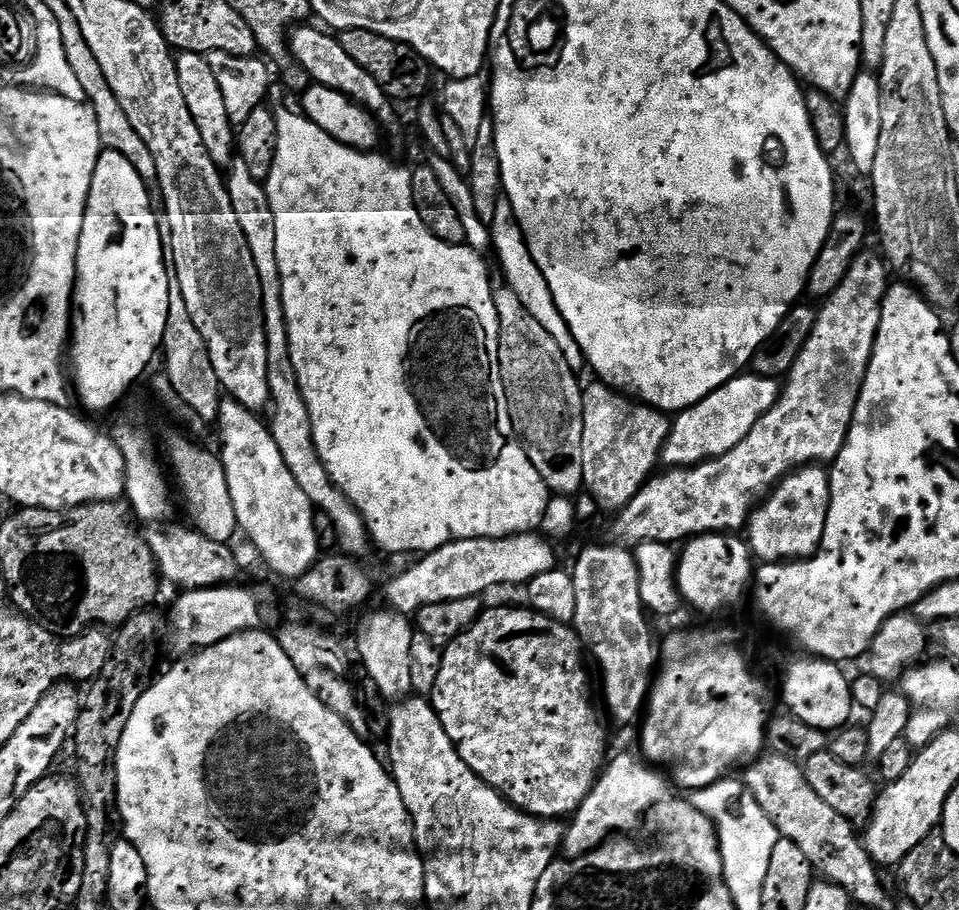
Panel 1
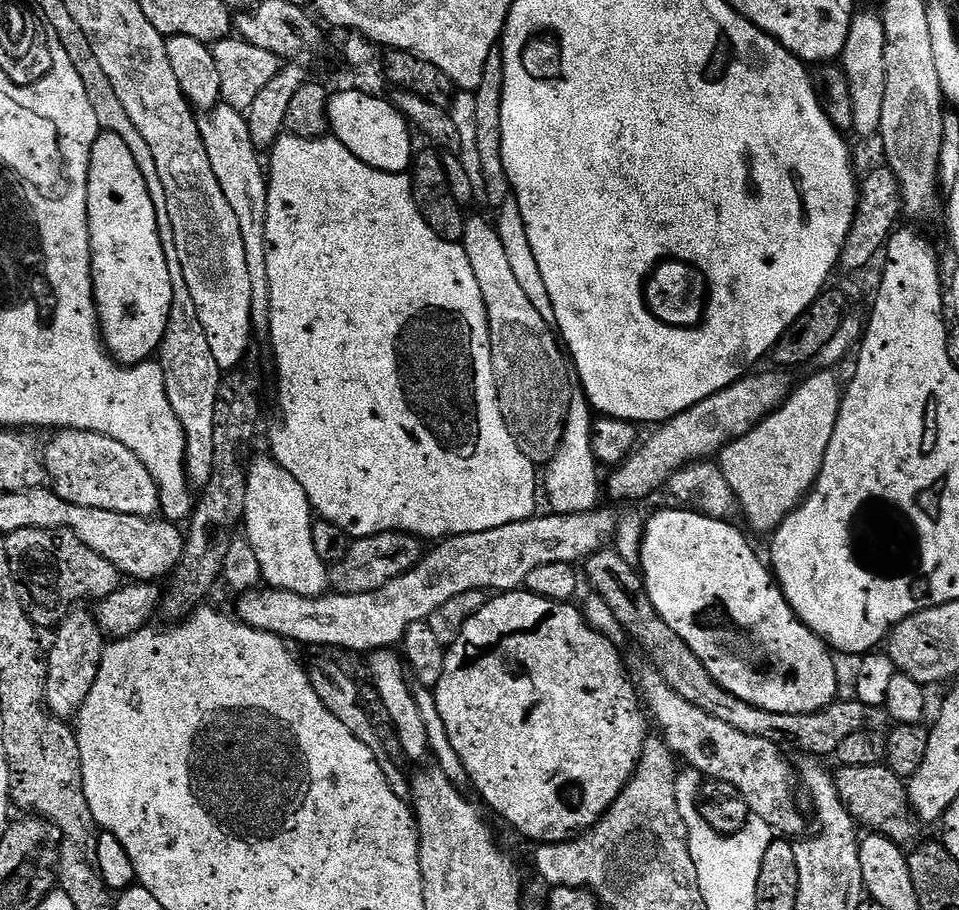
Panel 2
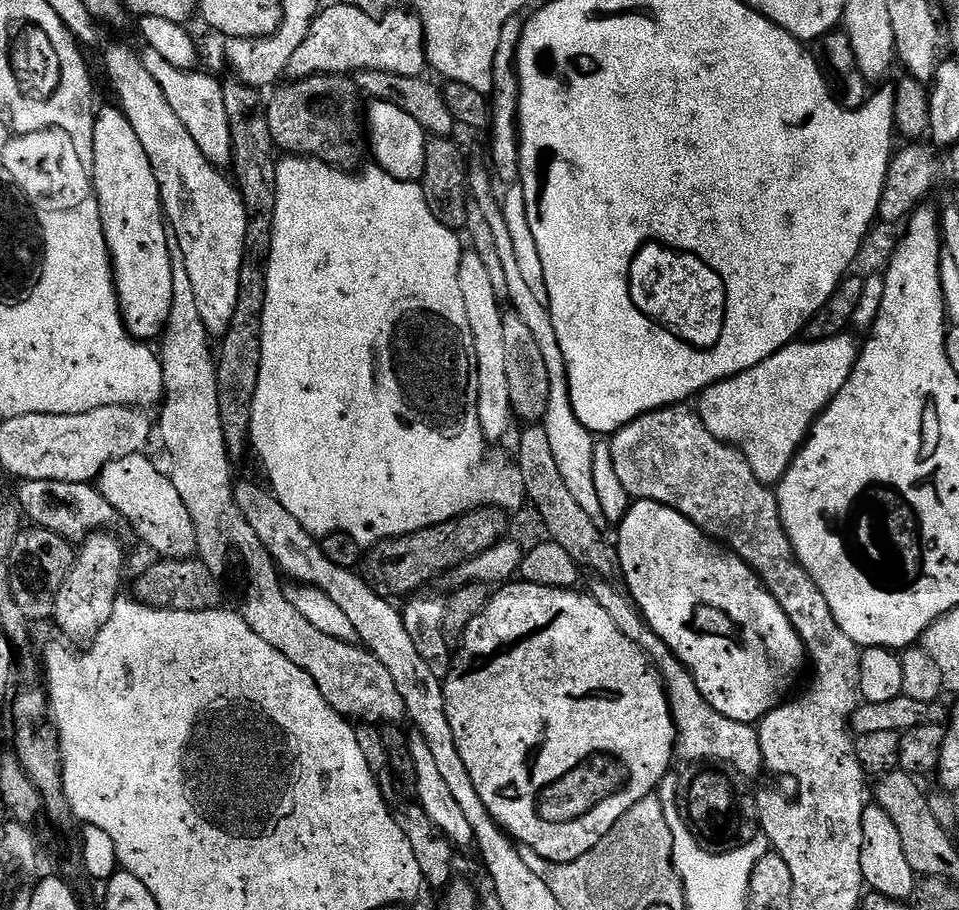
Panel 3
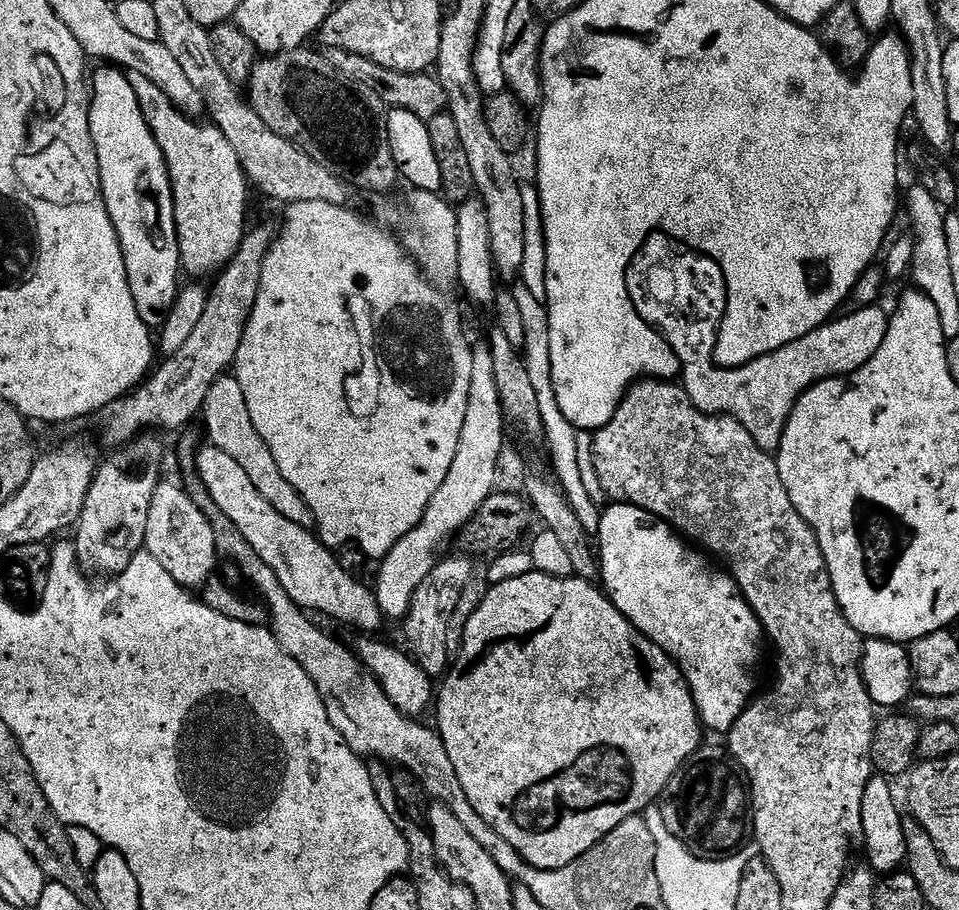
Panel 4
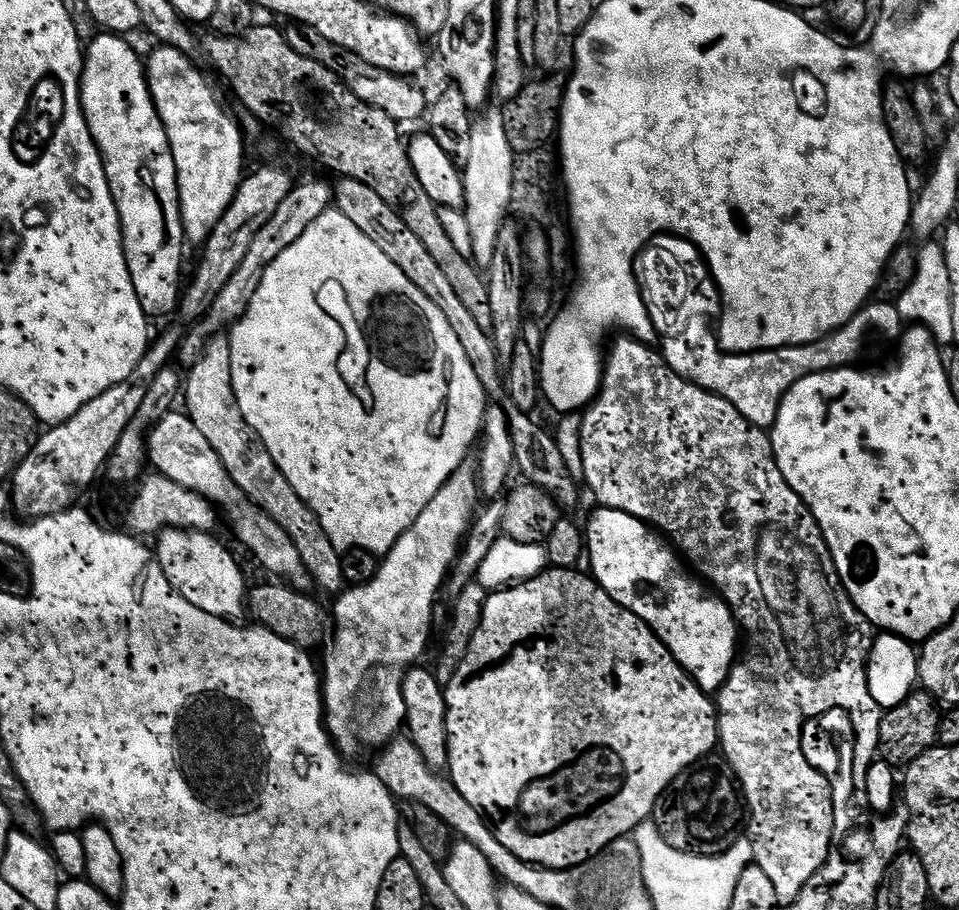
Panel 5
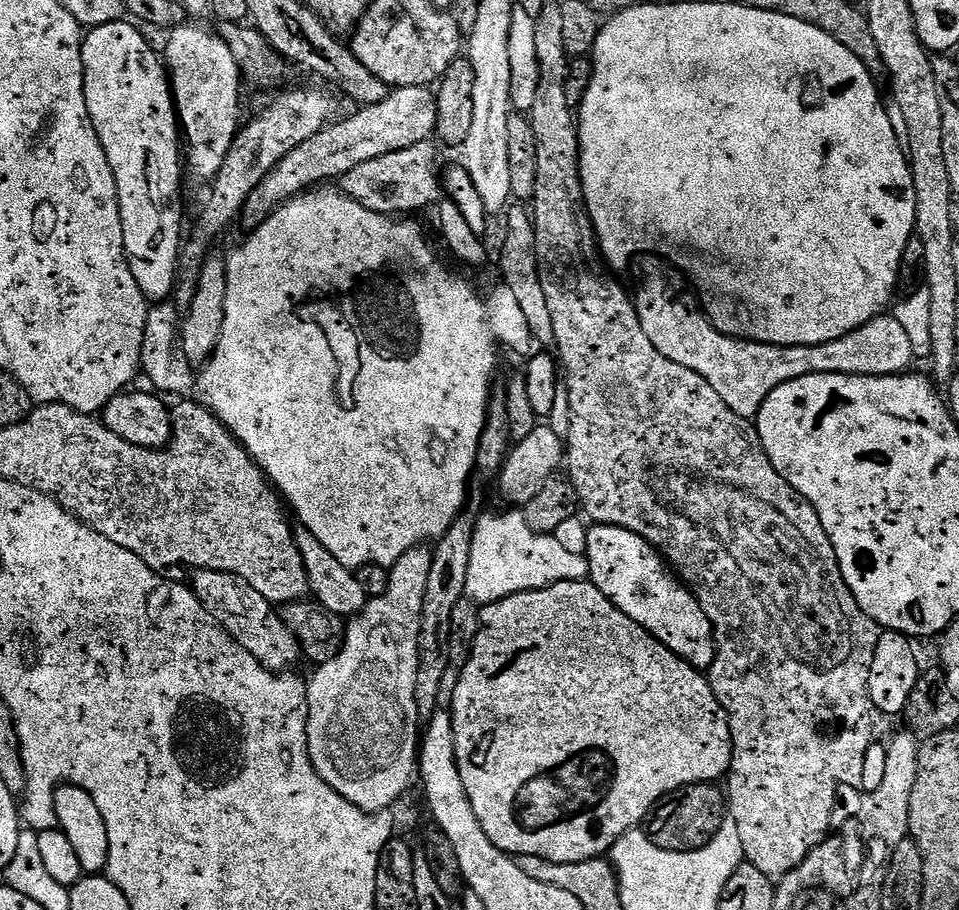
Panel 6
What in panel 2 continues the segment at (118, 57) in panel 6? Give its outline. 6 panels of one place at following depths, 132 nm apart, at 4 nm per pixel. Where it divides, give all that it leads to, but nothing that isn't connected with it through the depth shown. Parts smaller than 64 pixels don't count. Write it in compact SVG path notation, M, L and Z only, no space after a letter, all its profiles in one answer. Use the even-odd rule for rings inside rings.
M106 131L97 136L90 154L88 233L92 247L92 289L108 355L125 366L151 361L164 341L174 286L170 286L170 266L166 266L166 254L158 238L158 218L154 214L154 202L150 202L150 190L146 190L146 178L142 178L142 170L138 170L138 162L134 162L126 142L118 134Z

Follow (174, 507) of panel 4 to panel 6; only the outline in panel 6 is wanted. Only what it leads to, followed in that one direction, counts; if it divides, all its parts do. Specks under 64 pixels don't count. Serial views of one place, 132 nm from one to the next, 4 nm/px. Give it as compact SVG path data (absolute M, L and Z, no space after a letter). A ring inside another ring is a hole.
M201 568L190 581L190 587L202 602L202 606L222 627L236 639L241 646L262 666L277 674L295 669L295 664L302 660L300 644L296 635L282 621L277 609L269 600L262 598L250 582L225 572L211 572Z

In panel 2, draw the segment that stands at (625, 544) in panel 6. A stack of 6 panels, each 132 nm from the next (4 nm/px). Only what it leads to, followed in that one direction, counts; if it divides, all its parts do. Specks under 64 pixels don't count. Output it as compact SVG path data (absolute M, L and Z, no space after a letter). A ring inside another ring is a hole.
M672 506L676 508L668 508L665 512L656 512L651 517L647 517L644 526L644 537L641 540L640 562L638 571L643 576L646 590L649 592L650 601L654 604L655 610L662 616L667 626L674 630L678 637L682 638L686 645L690 646L690 650L697 655L702 662L702 666L706 668L706 673L714 682L728 691L734 698L740 698L744 702L748 702L751 706L761 707L762 710L773 711L774 714L804 714L809 715L812 712L820 712L824 708L829 708L835 704L838 699L836 691L840 688L840 680L836 677L836 660L833 649L829 648L824 640L814 634L814 630L807 628L796 616L796 612L786 602L786 598L782 594L779 584L776 583L776 577L770 571L769 565L764 564L756 557L756 552L752 549L752 544L735 528L735 523L727 520L715 520L709 516L705 516L699 510L691 510L692 512L683 512L683 507Z

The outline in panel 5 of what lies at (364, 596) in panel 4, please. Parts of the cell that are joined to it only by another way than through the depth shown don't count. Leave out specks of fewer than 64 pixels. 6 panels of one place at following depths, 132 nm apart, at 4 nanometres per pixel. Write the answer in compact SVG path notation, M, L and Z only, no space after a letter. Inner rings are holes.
M173 410L167 412L158 423L152 425L148 435L148 458L147 463L152 464L159 475L170 478L170 482L178 482L186 490L205 496L228 519L232 532L252 551L252 556L269 572L269 577L279 578L287 582L291 587L308 590L313 587L311 576L302 562L298 549L294 542L258 506L251 504L238 490L238 486L230 478L226 466L222 466L222 458L214 454L214 446L206 442L205 436L198 431L198 426L183 411Z

